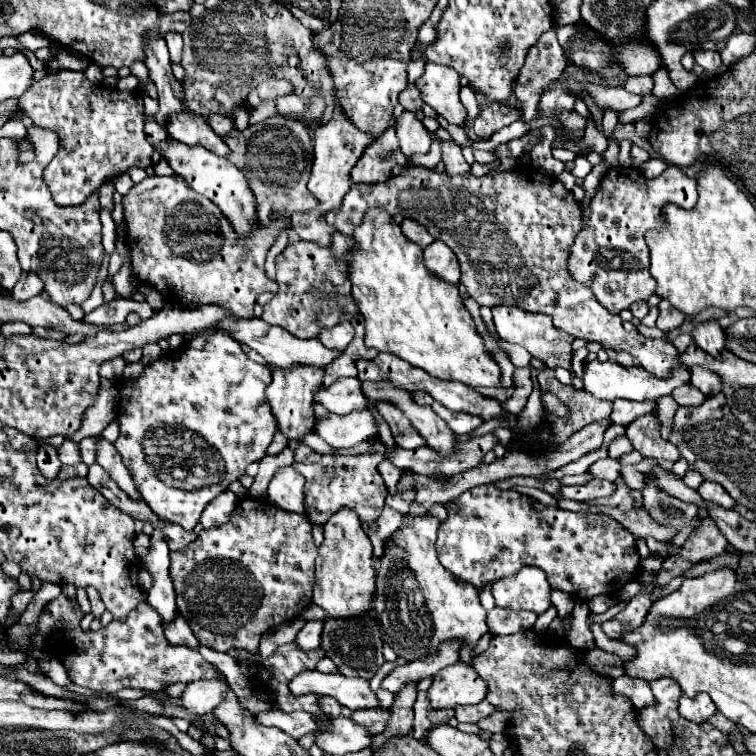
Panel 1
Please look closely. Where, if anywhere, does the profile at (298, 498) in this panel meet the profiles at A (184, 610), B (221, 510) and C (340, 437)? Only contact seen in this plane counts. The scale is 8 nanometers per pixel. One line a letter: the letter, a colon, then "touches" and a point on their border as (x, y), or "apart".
A: touches (284, 509)
B: apart
C: apart

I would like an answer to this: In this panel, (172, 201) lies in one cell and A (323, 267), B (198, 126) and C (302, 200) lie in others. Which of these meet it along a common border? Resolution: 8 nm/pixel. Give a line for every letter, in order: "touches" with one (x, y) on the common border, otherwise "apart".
A: touches (277, 286)
B: apart
C: touches (272, 222)

